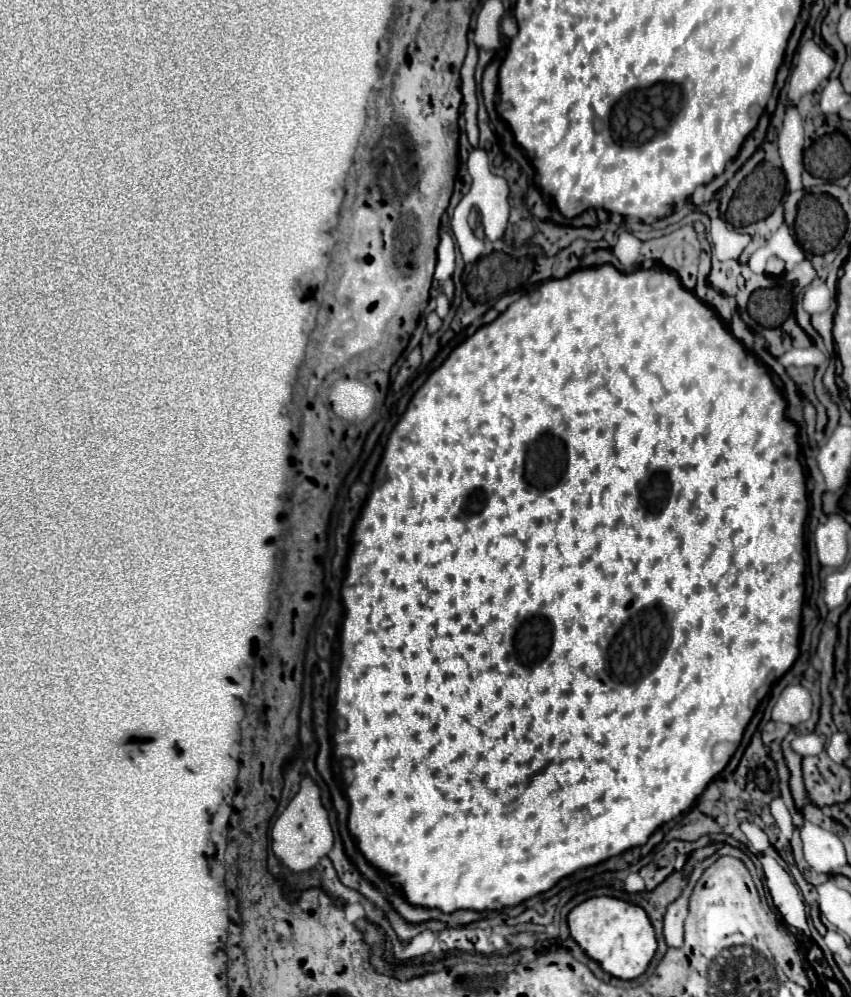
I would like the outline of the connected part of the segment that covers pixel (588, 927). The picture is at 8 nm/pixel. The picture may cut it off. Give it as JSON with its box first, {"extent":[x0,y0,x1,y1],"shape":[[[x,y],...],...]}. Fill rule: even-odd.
{"extent":[568,897,656,981],"shape":[[[592,897],[580,903],[570,911],[568,927],[570,927],[570,937],[580,945],[580,949],[590,959],[594,959],[612,977],[624,981],[638,979],[648,969],[656,953],[656,937],[648,921],[648,915],[644,913],[642,907],[620,899]]]}

